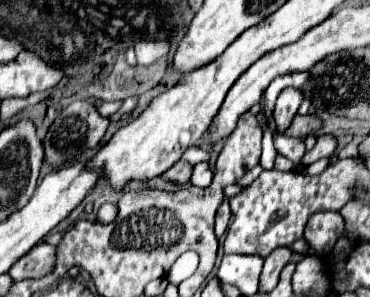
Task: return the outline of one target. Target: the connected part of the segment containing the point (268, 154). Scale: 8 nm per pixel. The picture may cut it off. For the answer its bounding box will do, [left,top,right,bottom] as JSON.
[260,125,276,169]

